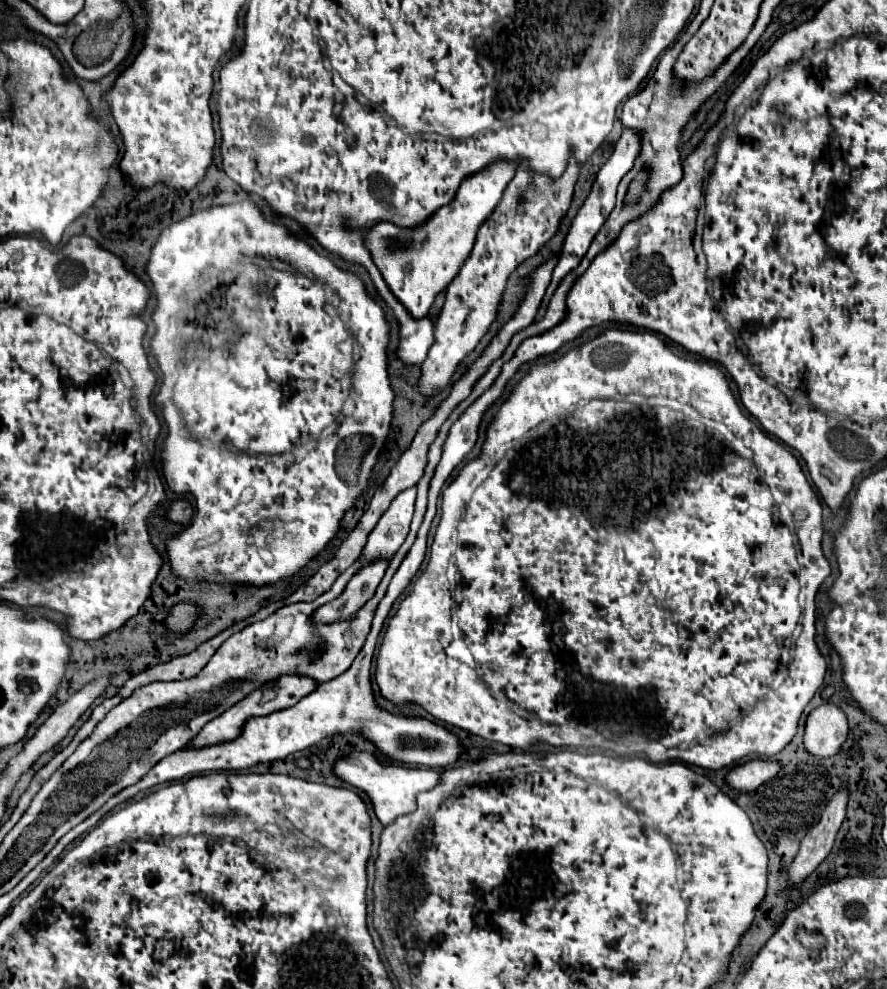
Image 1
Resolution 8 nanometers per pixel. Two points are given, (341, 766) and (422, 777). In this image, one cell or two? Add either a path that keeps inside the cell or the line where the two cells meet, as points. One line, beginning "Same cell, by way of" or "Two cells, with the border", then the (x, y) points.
Same cell, by way of (397, 787)

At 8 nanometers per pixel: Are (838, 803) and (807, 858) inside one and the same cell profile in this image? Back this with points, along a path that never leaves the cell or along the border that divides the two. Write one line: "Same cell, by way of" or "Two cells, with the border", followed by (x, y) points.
Same cell, by way of (811, 858)

